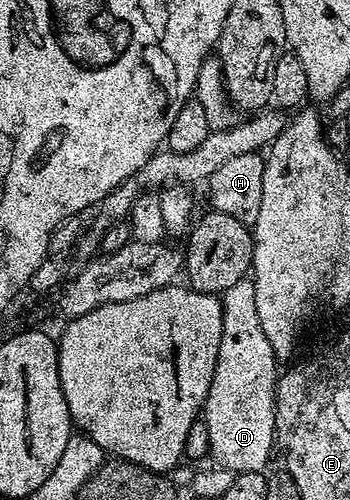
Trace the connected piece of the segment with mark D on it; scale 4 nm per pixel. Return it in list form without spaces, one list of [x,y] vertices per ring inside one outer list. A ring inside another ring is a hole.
[[[247,279],[228,287],[220,294],[222,303],[222,334],[220,351],[216,355],[216,371],[212,375],[212,387],[208,387],[206,404],[202,406],[201,420],[208,427],[209,456],[215,457],[223,469],[230,469],[235,475],[240,473],[260,473],[267,468],[270,452],[276,449],[274,428],[276,427],[276,395],[278,394],[279,362],[260,327],[260,315],[256,312],[256,291],[253,280]]]

